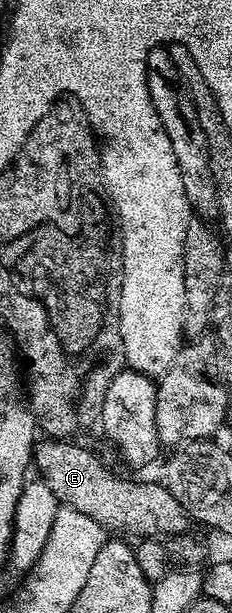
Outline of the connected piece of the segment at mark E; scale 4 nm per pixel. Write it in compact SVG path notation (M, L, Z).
M48 437L42 440L42 443L40 440L36 444L31 459L35 464L35 471L37 467L38 473L41 474L38 475L40 482L45 483L47 489L51 489L51 493L55 493L58 504L91 517L91 521L99 521L99 525L109 533L137 535L136 537L164 537L183 535L190 530L191 520L185 506L165 488L164 482L136 483L133 479L120 479L119 476L103 467L87 448L80 447L77 441L58 441Z

